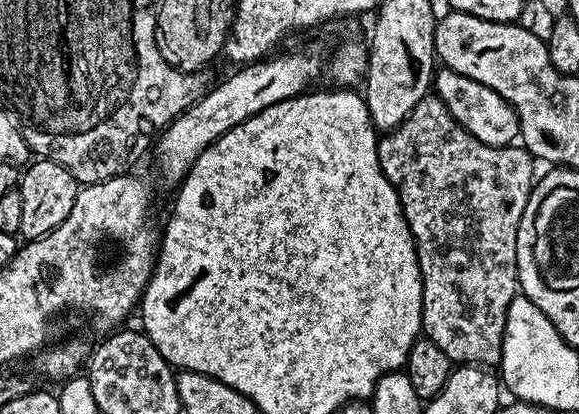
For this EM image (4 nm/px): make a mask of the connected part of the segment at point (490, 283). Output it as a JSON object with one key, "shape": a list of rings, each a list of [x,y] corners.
{"shape":[[[429,94],[407,114],[402,122],[383,135],[378,141],[378,157],[380,166],[388,178],[388,182],[398,191],[398,201],[402,207],[402,216],[408,222],[410,233],[414,236],[414,249],[418,252],[418,268],[422,272],[422,332],[425,339],[436,342],[444,354],[458,366],[498,366],[502,362],[502,339],[504,338],[504,322],[508,314],[508,306],[519,295],[518,267],[516,266],[516,234],[520,226],[520,218],[524,214],[524,206],[528,206],[530,192],[536,183],[534,172],[535,157],[522,146],[488,146],[480,142],[468,130],[464,130],[452,118],[452,114],[439,96]]]}

